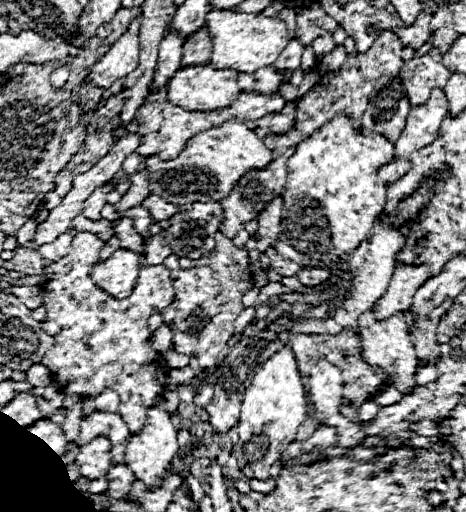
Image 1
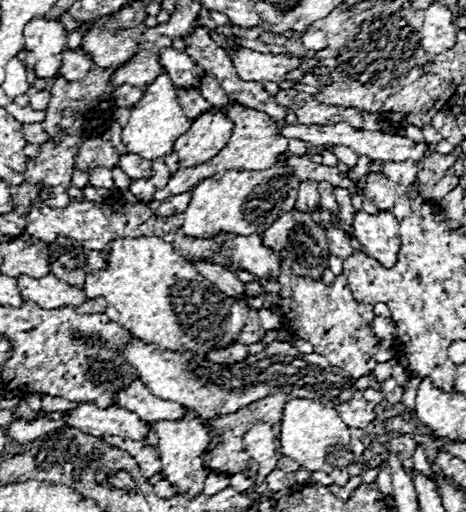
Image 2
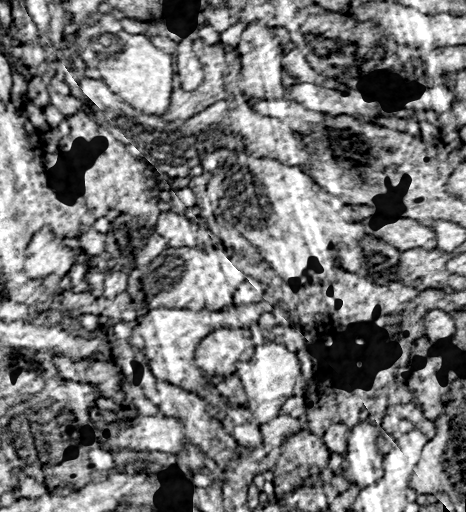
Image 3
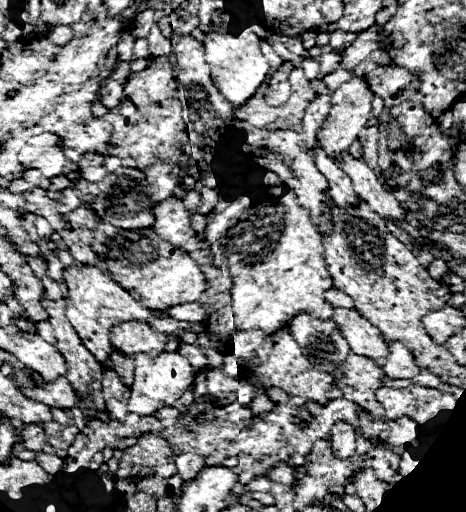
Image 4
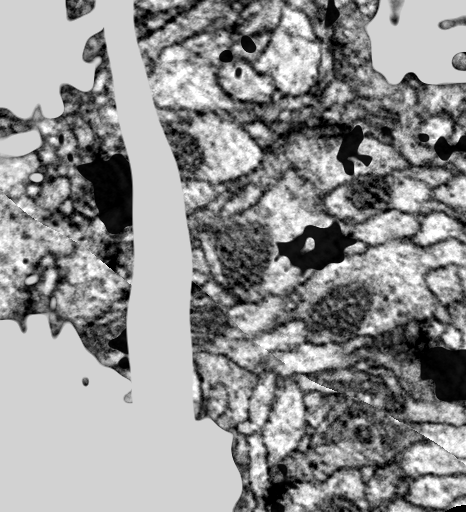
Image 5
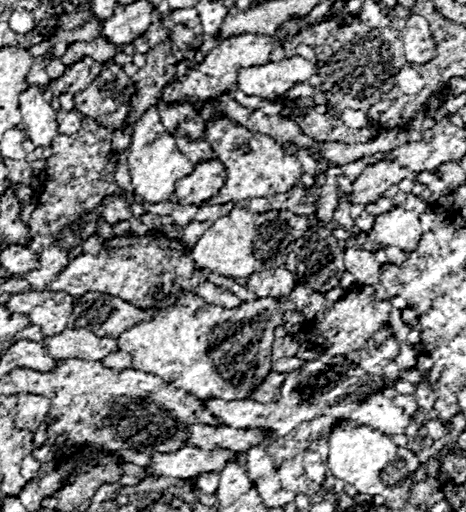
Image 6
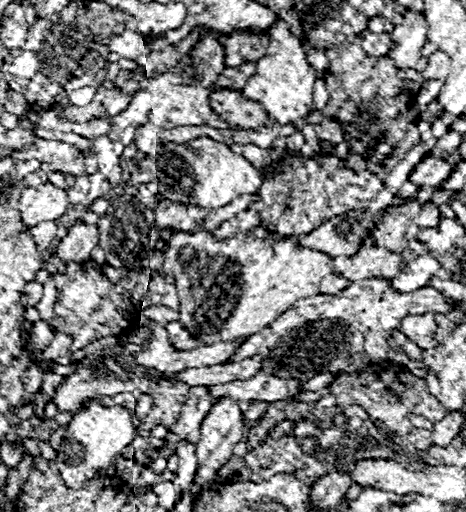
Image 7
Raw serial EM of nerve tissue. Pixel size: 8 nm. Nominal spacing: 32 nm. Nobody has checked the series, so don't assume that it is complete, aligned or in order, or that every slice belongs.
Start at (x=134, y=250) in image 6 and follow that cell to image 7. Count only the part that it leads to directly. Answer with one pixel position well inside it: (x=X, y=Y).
(x=322, y=188)

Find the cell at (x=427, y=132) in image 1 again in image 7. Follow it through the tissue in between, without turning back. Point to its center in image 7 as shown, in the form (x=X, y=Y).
(x=368, y=262)

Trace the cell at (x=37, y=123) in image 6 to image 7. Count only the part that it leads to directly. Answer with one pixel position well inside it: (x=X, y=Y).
(x=406, y=52)

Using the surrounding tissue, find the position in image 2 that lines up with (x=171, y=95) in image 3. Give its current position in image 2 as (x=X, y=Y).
(x=283, y=417)

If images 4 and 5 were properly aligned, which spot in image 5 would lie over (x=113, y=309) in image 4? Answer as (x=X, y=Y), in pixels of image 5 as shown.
(x=202, y=88)

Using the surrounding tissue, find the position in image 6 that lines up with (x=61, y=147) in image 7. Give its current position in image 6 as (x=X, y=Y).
(x=377, y=169)

